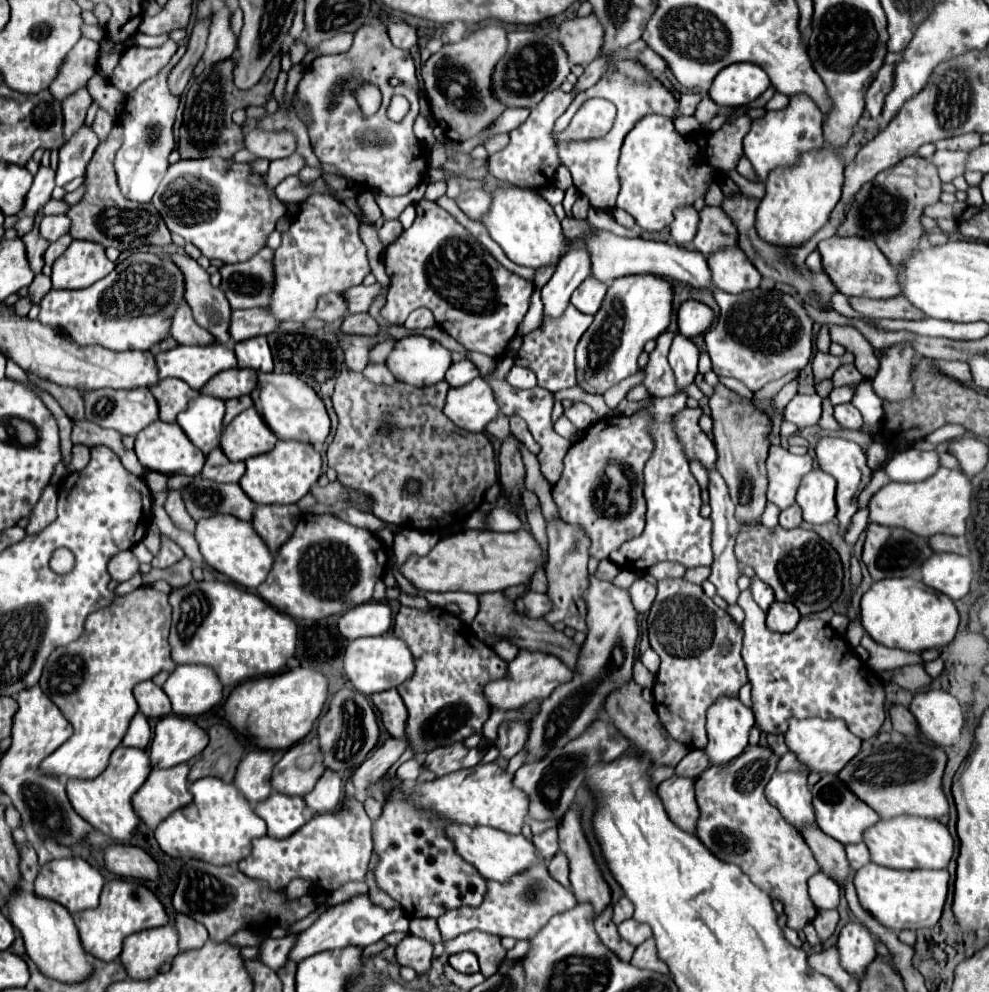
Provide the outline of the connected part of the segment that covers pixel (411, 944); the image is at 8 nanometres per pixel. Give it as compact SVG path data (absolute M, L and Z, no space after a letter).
M407 936L403 938L397 948L395 948L397 962L403 966L413 968L419 976L427 974L431 970L431 958L433 958L433 944L417 938L417 936Z

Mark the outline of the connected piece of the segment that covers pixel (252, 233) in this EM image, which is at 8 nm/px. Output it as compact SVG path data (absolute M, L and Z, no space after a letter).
M213 156L205 160L179 160L167 170L151 202L167 228L183 236L185 242L195 244L209 260L245 262L265 248L277 220L287 214L285 202L267 188L265 180L257 188L249 184L253 174L249 164L217 160Z

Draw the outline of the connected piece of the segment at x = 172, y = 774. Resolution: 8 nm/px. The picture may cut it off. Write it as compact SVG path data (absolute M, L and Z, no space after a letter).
M179 764L167 770L153 770L149 780L133 796L133 810L151 830L155 830L157 824L161 824L161 820L165 820L171 812L193 802L187 774L187 764Z

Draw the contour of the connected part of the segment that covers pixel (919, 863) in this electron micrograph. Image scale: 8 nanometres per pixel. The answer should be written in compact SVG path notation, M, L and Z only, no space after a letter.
M897 816L891 820L879 820L863 832L863 840L871 852L871 862L887 868L947 868L955 852L955 840L949 834L947 826L931 818L915 816Z

